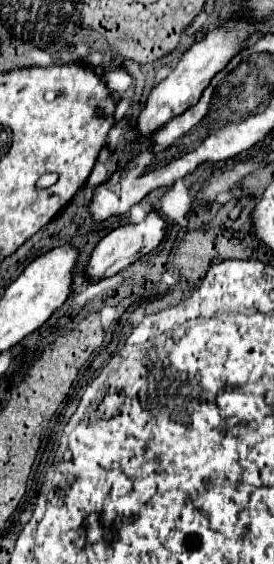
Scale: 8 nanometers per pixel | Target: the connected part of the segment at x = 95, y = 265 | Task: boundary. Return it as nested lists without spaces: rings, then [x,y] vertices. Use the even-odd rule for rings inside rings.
[[[150,211],[148,217],[138,223],[138,225],[122,225],[114,231],[110,231],[92,251],[90,259],[86,261],[86,267],[84,267],[84,277],[88,281],[100,281],[100,279],[106,279],[106,277],[112,277],[116,275],[118,271],[126,269],[128,265],[132,265],[136,259],[140,259],[142,255],[150,253],[152,249],[156,249],[164,237],[164,231],[166,231],[166,221],[156,213],[156,211]]]

